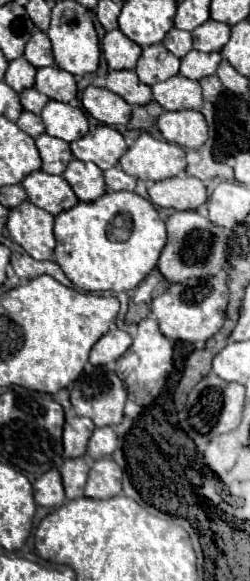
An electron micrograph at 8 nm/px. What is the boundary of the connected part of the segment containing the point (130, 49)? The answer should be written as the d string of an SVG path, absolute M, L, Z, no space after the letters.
M120 29L108 31L102 41L102 51L110 70L131 70L142 53L140 45L130 41Z

